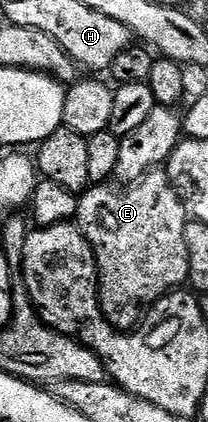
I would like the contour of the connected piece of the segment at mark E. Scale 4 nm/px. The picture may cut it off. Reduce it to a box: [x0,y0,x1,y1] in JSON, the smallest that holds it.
[77,170,189,330]

